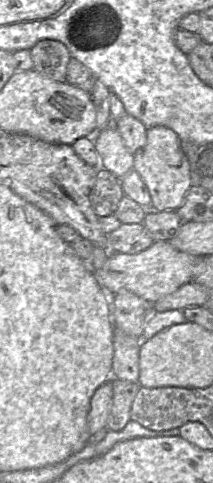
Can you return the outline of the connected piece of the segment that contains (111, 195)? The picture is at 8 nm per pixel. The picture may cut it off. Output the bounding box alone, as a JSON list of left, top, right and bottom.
[90,167,124,216]

